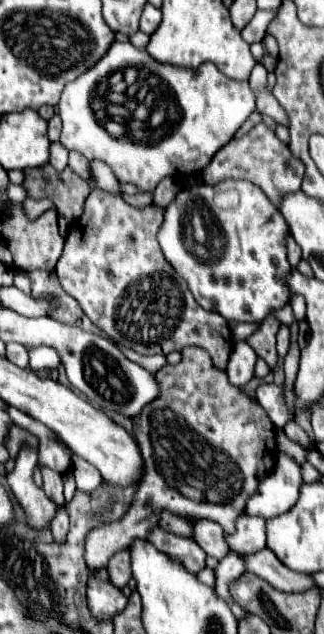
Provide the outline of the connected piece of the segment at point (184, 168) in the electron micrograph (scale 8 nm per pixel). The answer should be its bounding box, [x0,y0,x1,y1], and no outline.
[59,41,255,191]

